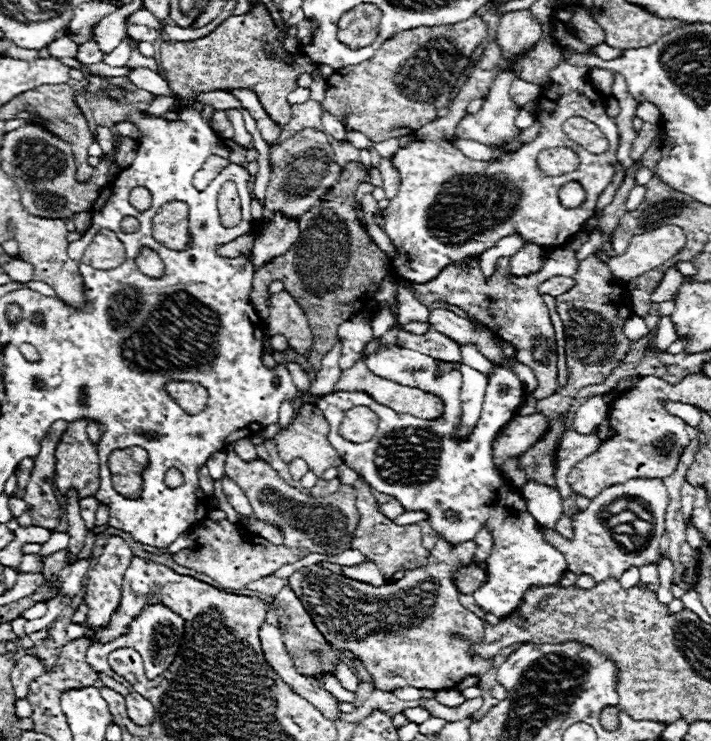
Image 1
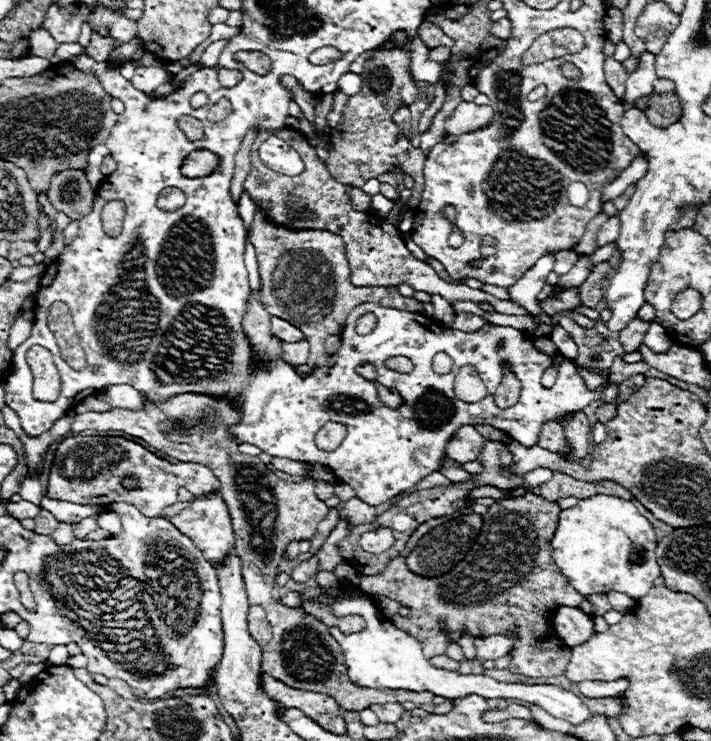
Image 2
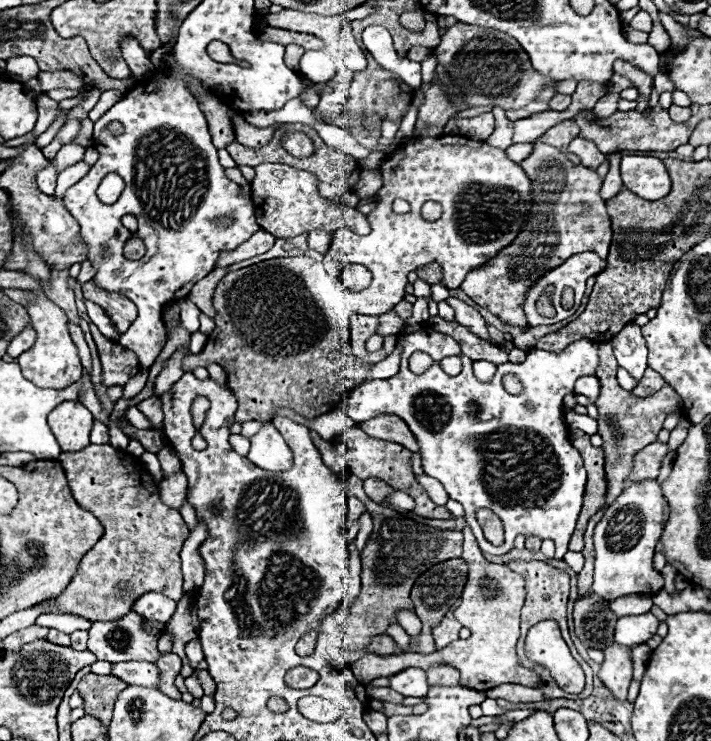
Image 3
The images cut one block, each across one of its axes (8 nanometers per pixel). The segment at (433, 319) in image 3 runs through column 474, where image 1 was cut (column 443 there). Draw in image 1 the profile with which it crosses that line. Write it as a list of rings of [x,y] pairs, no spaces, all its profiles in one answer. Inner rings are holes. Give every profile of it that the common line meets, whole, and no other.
[[[400,330],[398,346],[424,352],[424,354],[440,358],[444,362],[462,362],[460,346],[456,342],[450,342],[450,338],[446,338],[444,334],[438,334],[436,330],[428,330],[422,336],[414,336],[406,330]]]

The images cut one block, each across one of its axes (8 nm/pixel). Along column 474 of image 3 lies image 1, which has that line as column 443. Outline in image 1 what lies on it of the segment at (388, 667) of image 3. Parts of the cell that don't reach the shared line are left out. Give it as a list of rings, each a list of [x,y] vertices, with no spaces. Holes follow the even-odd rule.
[[[436,538],[434,550],[430,550],[430,562],[418,570],[406,570],[406,576],[394,584],[370,586],[366,582],[358,582],[346,576],[338,576],[320,566],[312,566],[310,570],[302,568],[298,574],[288,578],[290,588],[296,592],[300,602],[306,606],[314,626],[322,632],[322,636],[340,650],[354,652],[368,674],[372,676],[376,688],[392,692],[394,688],[414,686],[426,690],[446,690],[456,688],[466,676],[480,676],[492,668],[492,660],[484,660],[482,656],[472,654],[472,644],[484,638],[484,626],[476,614],[466,610],[458,602],[458,586],[454,582],[454,570],[466,566],[476,552],[476,542],[464,542],[452,548],[444,538]]]

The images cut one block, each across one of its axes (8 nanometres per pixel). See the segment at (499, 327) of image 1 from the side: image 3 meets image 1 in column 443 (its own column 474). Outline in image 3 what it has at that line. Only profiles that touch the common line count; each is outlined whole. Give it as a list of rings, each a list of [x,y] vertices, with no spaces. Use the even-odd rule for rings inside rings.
[[[536,142],[534,152],[520,166],[534,182],[534,206],[524,230],[494,260],[484,264],[480,270],[472,270],[460,284],[476,304],[500,316],[508,326],[528,326],[522,312],[526,290],[544,272],[562,264],[572,254],[588,250],[598,252],[606,260],[612,240],[610,216],[599,194],[602,178],[598,182],[594,170],[574,166],[558,148],[544,142]]]

